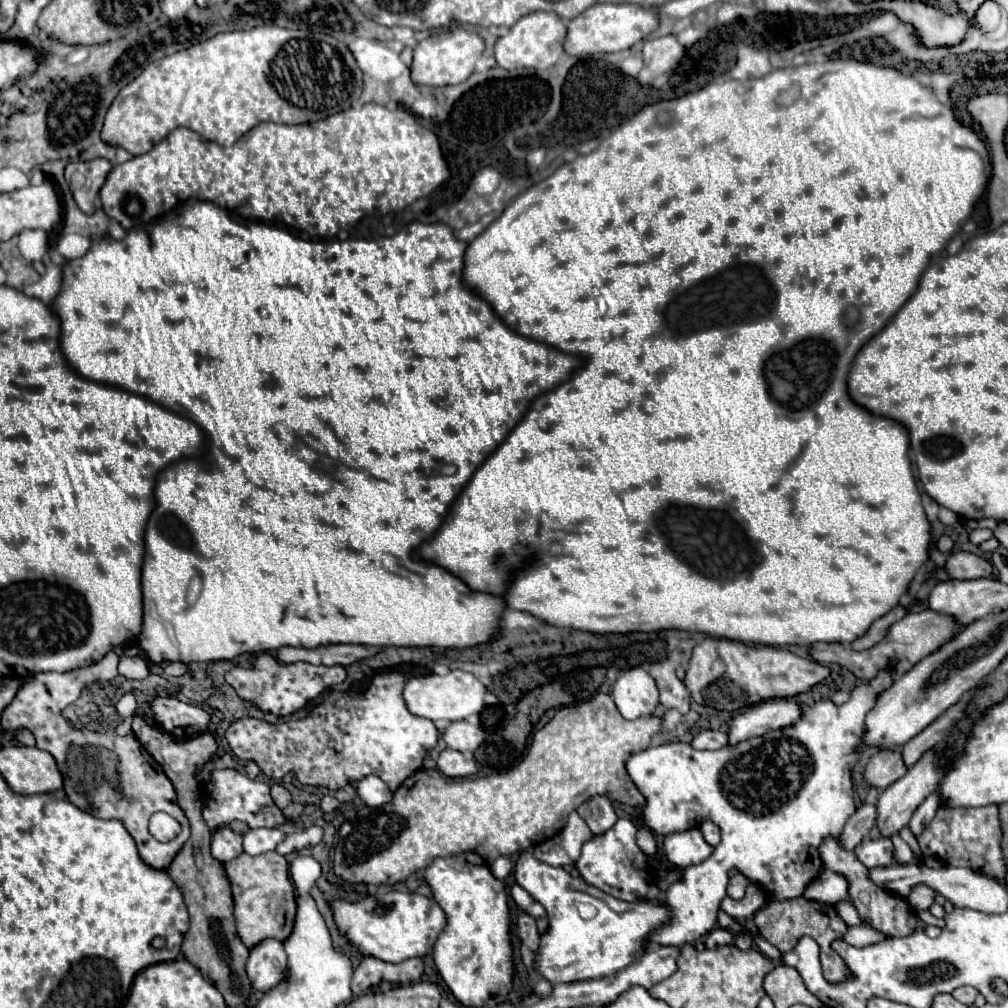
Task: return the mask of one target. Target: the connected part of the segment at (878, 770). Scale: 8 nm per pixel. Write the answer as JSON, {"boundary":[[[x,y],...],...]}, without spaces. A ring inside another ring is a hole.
{"boundary":[[[899,747],[881,749],[869,759],[865,767],[865,781],[871,787],[885,789],[891,783],[895,783],[899,777],[903,777],[905,773],[907,773],[907,765],[903,761],[901,749]]]}

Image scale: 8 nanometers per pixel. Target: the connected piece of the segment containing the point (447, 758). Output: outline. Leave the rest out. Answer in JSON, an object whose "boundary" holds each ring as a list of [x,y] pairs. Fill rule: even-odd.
{"boundary":[[[455,749],[441,751],[437,767],[447,777],[467,777],[467,775],[473,775],[477,771],[473,757],[467,753],[455,751]]]}

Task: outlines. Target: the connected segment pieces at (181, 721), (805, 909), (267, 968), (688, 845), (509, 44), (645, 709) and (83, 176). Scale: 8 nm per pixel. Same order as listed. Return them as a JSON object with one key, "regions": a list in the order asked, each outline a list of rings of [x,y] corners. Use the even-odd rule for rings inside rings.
{"regions":[[[[157,697],[151,701],[151,705],[155,709],[155,719],[177,739],[207,731],[209,715],[199,707],[183,703],[175,697]]],[[[805,897],[785,899],[785,901],[769,901],[765,907],[761,907],[755,913],[755,925],[757,925],[759,933],[771,945],[775,945],[781,953],[791,951],[793,945],[797,945],[797,941],[803,935],[809,935],[809,937],[813,937],[821,945],[821,949],[825,951],[825,959],[829,955],[833,955],[833,951],[829,949],[831,941],[841,939],[847,933],[847,925],[839,917],[839,913],[835,911],[833,905],[825,905],[825,903],[817,903],[817,901],[807,901]]],[[[265,939],[255,949],[251,949],[247,961],[247,975],[251,987],[259,993],[275,989],[287,975],[287,955],[281,941]]],[[[695,827],[667,835],[663,841],[663,853],[667,861],[671,861],[675,867],[685,869],[689,865],[697,865],[705,861],[713,853],[713,847],[705,841],[703,833]]],[[[529,13],[521,17],[505,37],[499,37],[495,43],[495,59],[497,65],[503,69],[521,69],[521,67],[535,67],[535,69],[549,69],[553,67],[563,55],[563,43],[567,37],[567,25],[557,13]]],[[[633,667],[619,675],[611,697],[625,719],[637,719],[655,711],[659,703],[659,689],[655,679],[643,667]]],[[[107,159],[79,161],[79,163],[69,163],[65,167],[65,179],[71,187],[75,203],[83,213],[95,211],[95,199],[99,195],[101,185],[105,183],[109,169],[111,163]]]]}

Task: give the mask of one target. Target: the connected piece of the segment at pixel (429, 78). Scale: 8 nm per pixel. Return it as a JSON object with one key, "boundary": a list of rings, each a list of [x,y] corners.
{"boundary":[[[465,27],[433,33],[415,47],[415,55],[413,55],[413,63],[411,63],[411,77],[419,85],[433,85],[433,87],[459,85],[469,79],[469,75],[473,73],[475,63],[483,55],[483,51],[485,51],[483,37]]]}

